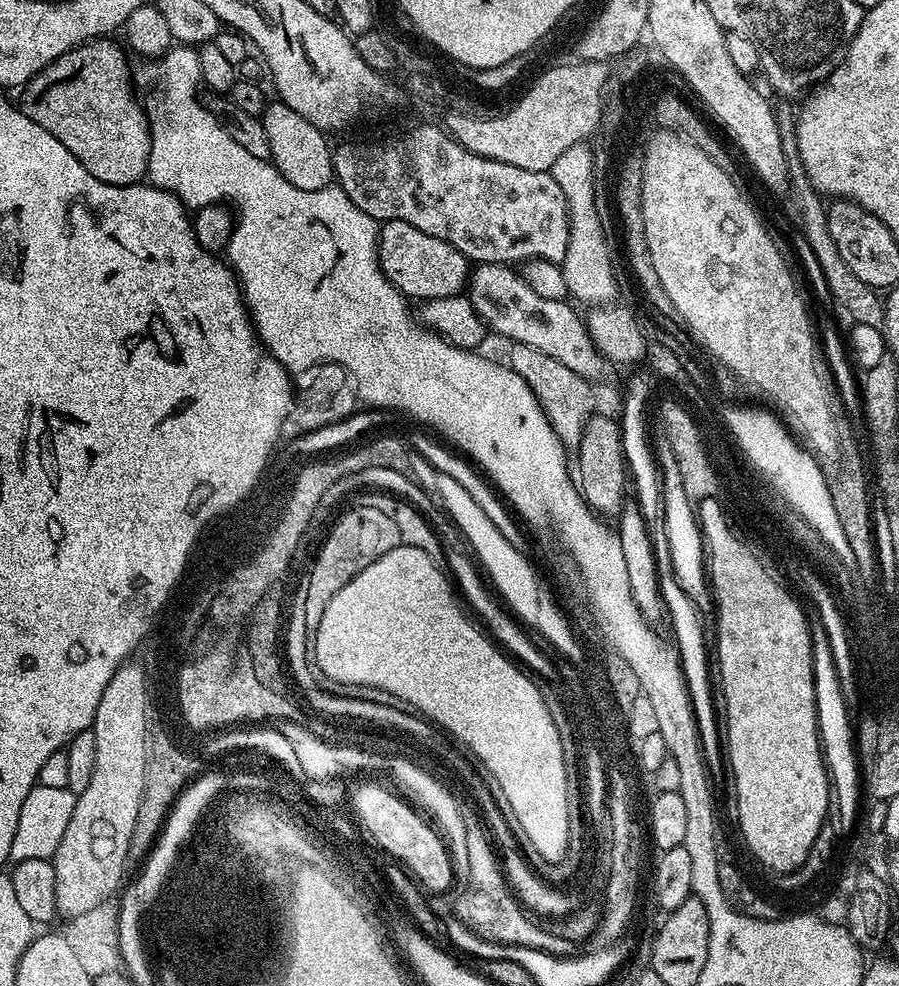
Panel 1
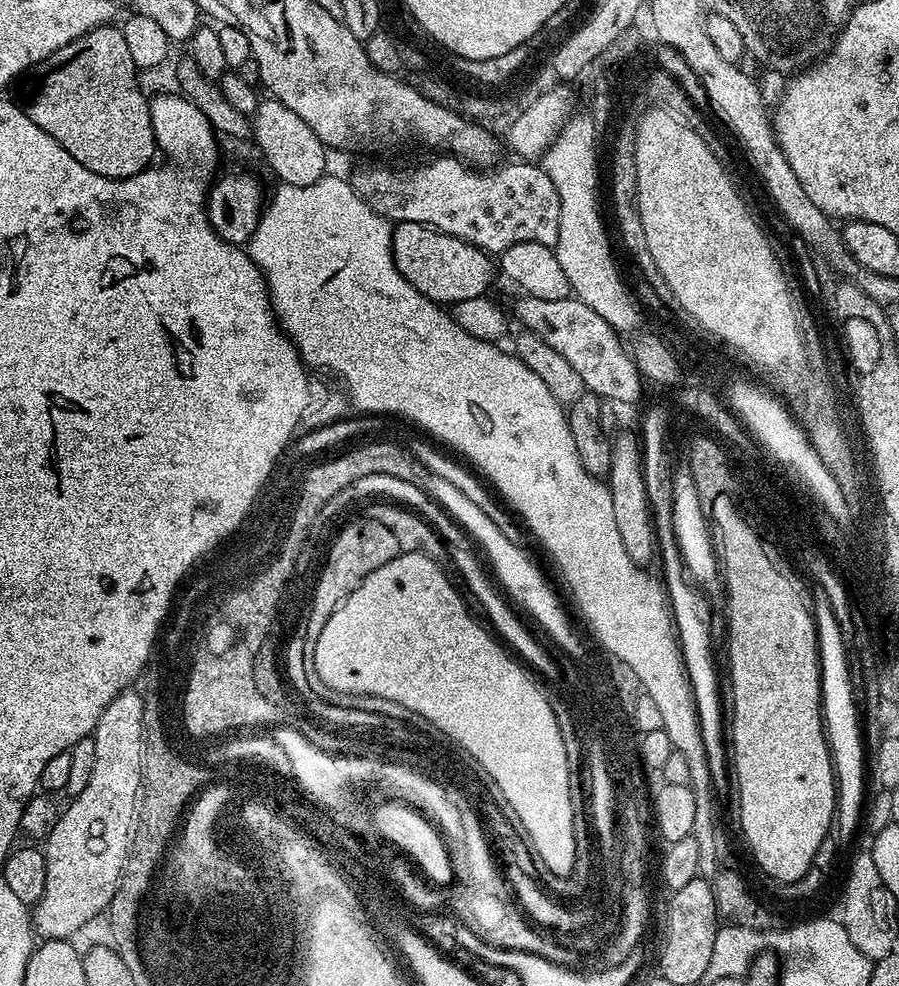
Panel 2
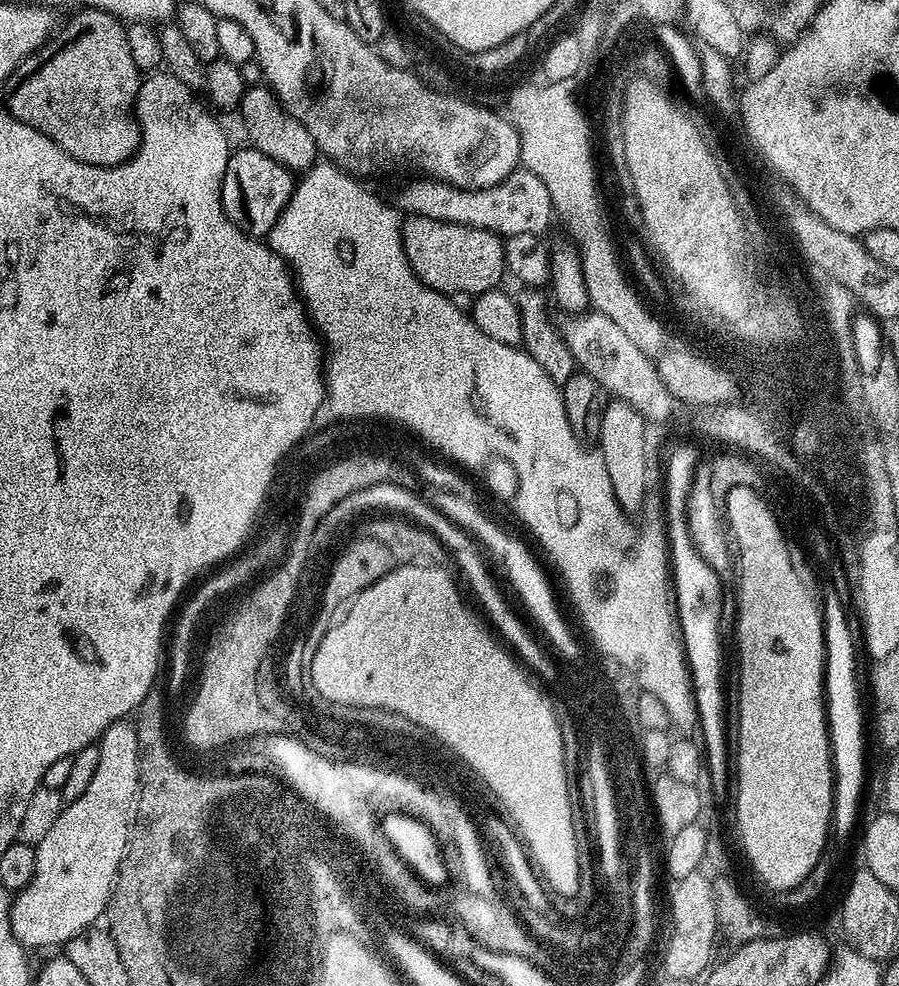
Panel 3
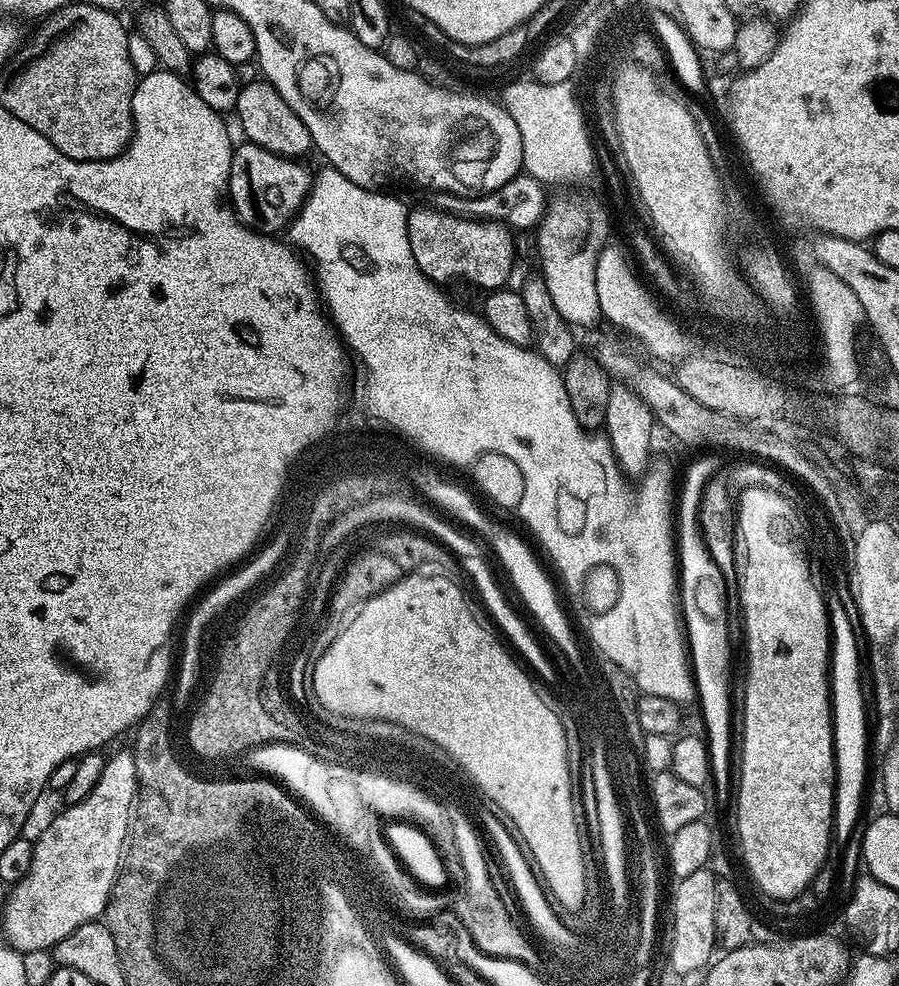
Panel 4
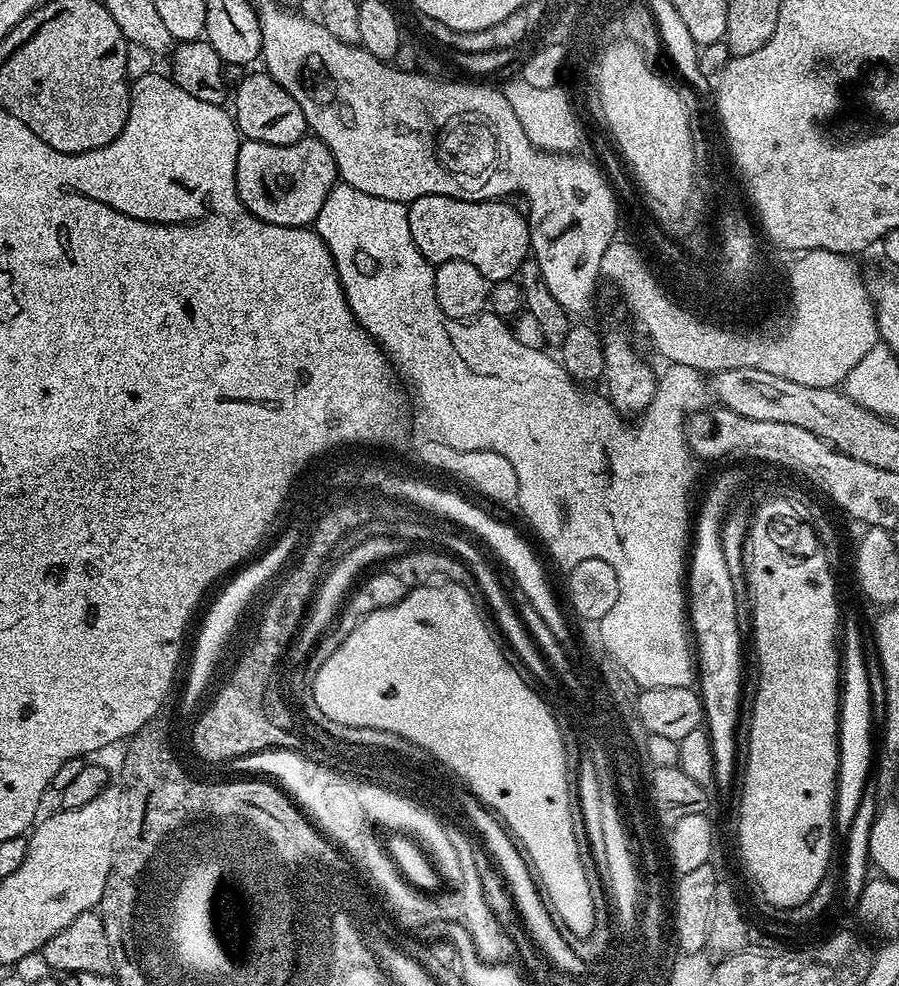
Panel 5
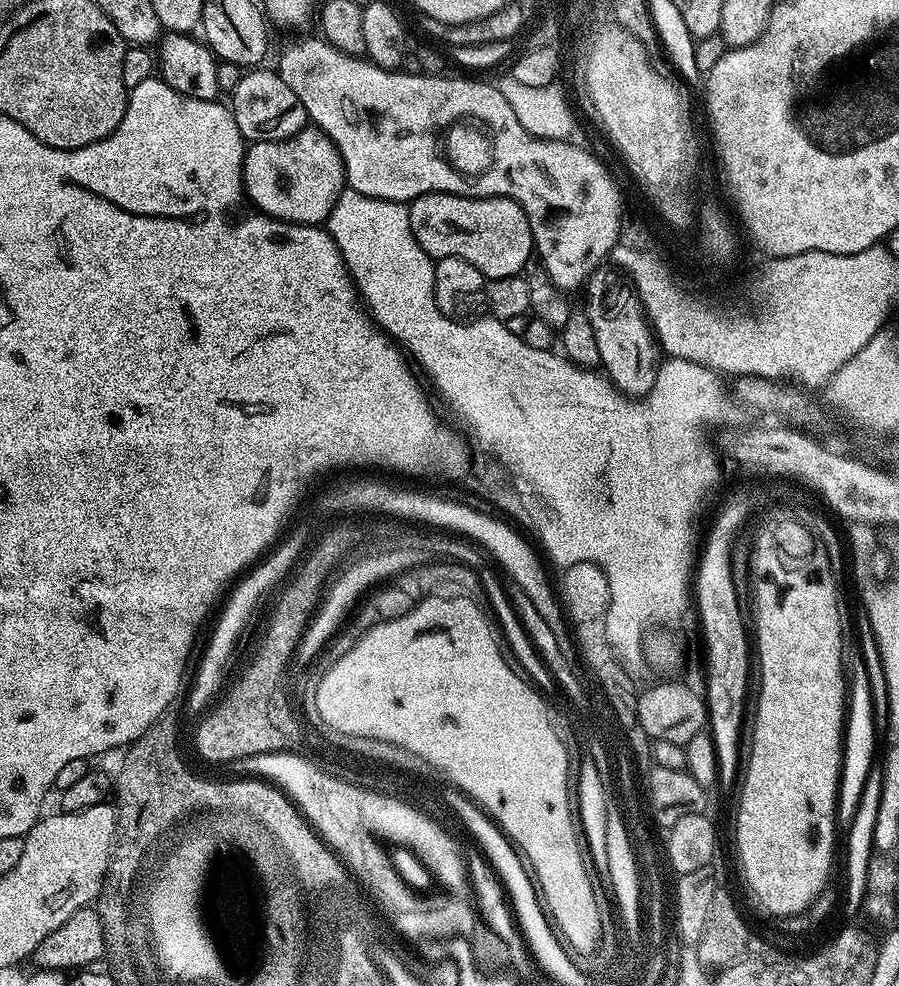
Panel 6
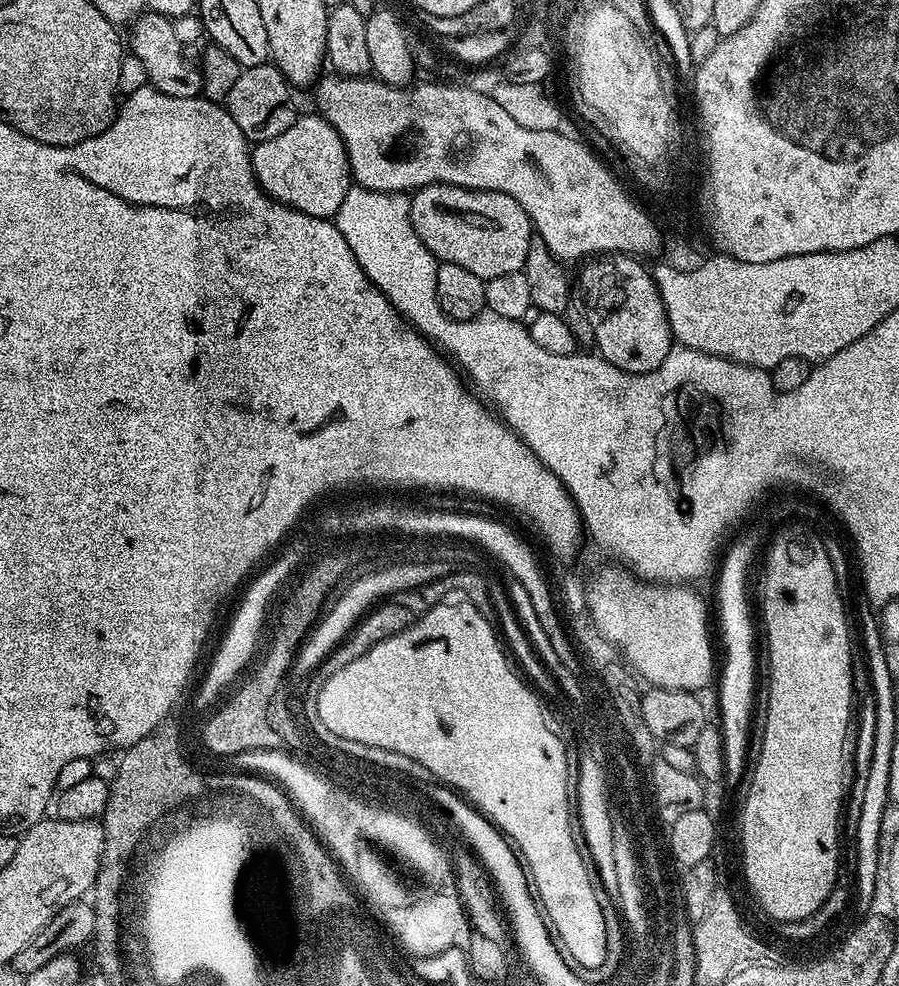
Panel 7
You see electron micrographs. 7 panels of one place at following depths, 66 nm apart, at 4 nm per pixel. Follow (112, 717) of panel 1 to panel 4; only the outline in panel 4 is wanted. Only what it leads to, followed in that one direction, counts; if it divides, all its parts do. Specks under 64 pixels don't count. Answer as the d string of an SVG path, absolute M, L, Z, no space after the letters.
M131 751L116 752L107 757L98 786L77 804L69 804L46 832L32 846L30 870L18 883L11 885L8 901L4 904L3 939L21 954L51 950L66 934L74 934L78 926L100 920L111 898L116 875L120 871L124 838L128 833L130 813L136 795L136 767Z

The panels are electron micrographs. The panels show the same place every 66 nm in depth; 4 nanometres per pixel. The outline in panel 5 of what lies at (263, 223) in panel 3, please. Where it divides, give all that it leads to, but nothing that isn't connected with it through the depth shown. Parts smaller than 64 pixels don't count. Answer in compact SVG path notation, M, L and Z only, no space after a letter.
M314 134L286 146L241 139L236 163L240 200L262 222L287 228L315 225L318 214L338 183L334 154Z

